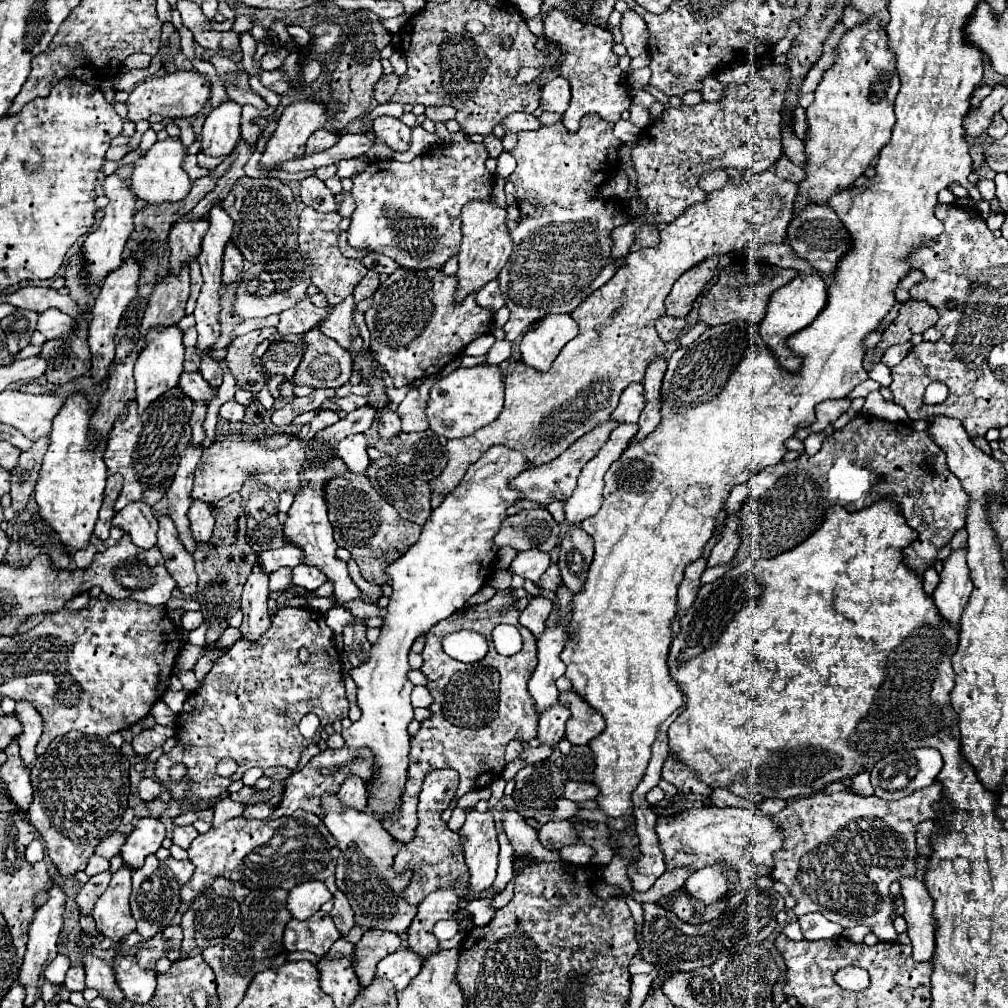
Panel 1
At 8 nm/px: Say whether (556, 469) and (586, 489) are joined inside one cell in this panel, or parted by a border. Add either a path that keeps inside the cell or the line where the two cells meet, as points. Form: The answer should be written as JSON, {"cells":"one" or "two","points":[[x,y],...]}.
{"cells":"two","points":[[565,501],[573,495],[573,490],[577,487],[577,480],[583,466],[591,458],[595,457],[595,454],[605,445],[608,438]]}

